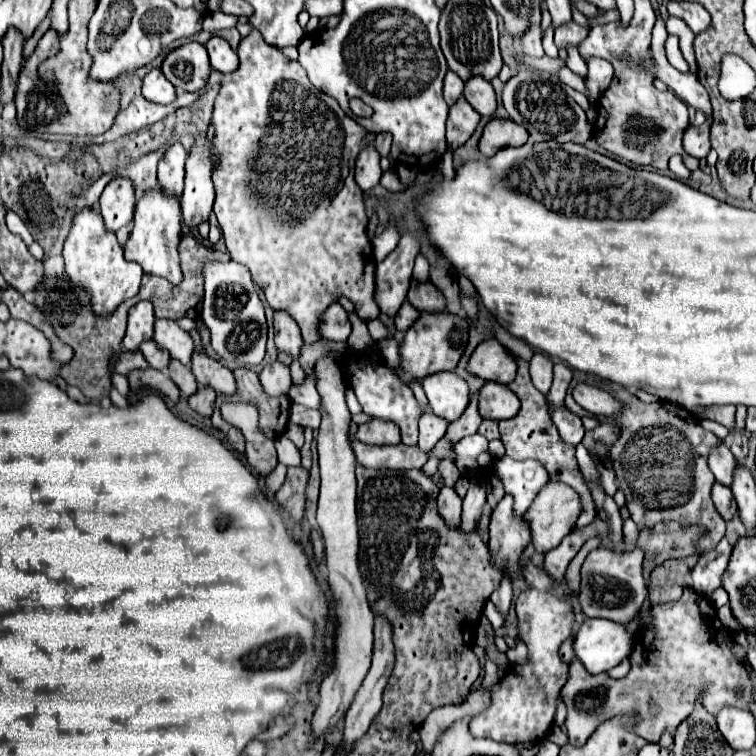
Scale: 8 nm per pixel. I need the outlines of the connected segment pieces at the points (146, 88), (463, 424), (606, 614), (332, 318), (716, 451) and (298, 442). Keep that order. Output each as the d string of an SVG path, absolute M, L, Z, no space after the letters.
M151 69L143 79L143 97L153 103L165 105L175 99L175 87L161 69Z
M471 395L469 407L463 411L461 419L449 423L449 429L447 429L445 437L447 437L451 443L457 443L459 439L463 439L463 437L467 437L467 435L477 433L481 421L483 421L483 417L479 415L479 409L477 409L477 397Z
M603 547L593 549L583 567L581 567L581 593L579 603L587 617L603 617L617 623L631 621L647 595L645 581L643 581L643 549L637 547L631 553L613 553Z
M331 303L321 315L319 335L325 341L341 341L345 343L351 335L351 323L347 319L347 311L339 303Z
M719 441L717 447L713 447L713 451L709 453L709 469L713 471L715 479L729 487L735 465L737 465L737 461L735 461L733 453L729 451L729 447L723 441Z
M291 423L291 425L287 425L287 429L285 429L285 433L283 433L285 437L289 437L293 443L295 443L295 447L297 449L301 449L303 447L303 441L305 441L305 437L303 437L303 427L299 427L299 425L295 425L295 423Z

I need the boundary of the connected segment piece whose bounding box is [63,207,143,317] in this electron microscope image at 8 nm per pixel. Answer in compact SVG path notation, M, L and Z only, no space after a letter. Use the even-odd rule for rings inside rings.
M85 207L75 213L73 227L63 245L63 259L65 259L65 273L77 285L85 287L91 295L93 311L97 315L109 315L121 301L135 297L141 285L141 267L133 261L123 257L123 247L119 245L115 233L107 231L101 219L101 213Z

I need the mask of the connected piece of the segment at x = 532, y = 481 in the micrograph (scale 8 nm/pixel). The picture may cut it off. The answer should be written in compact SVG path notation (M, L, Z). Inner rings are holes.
M501 457L493 463L493 471L501 477L505 493L515 497L515 515L523 515L545 481L549 481L545 467L533 459L515 461L511 457Z

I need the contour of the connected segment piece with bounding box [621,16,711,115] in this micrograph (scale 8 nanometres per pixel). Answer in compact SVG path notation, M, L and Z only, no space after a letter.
M661 16L657 17L652 31L651 61L633 61L629 55L623 55L621 61L633 69L645 67L655 77L659 77L671 91L677 93L679 99L683 99L687 105L705 111L705 115L711 115L711 103L709 93L705 87L697 81L697 75L693 73L681 73L677 71L665 57L665 39L667 39L666 25Z

